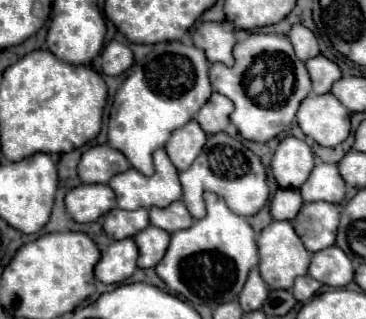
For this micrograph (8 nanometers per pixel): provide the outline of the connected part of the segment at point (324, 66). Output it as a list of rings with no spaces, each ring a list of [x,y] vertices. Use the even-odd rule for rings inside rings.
[[[324,55],[312,57],[306,61],[306,69],[310,73],[312,79],[312,91],[316,95],[328,93],[332,89],[332,85],[340,79],[340,69],[336,63],[332,63],[330,59],[326,59]]]

